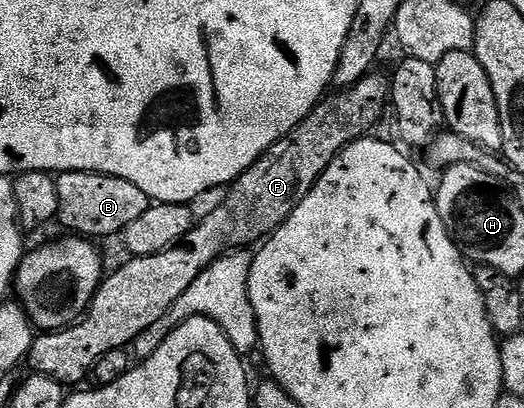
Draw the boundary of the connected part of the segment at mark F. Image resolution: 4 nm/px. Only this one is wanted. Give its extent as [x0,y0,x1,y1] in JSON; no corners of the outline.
[26,70,391,386]

